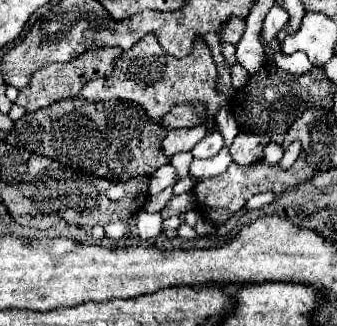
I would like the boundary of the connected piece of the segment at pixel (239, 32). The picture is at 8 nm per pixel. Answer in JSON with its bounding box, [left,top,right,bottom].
[219,16,245,46]

